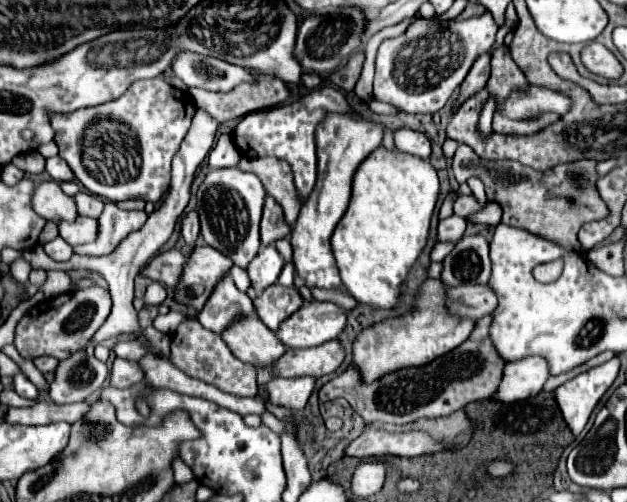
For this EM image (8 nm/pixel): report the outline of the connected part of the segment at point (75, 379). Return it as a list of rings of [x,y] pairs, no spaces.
[[[78,351],[58,365],[56,379],[50,385],[48,395],[58,405],[86,401],[102,387],[106,377],[108,369],[102,361],[88,357],[84,351]]]

